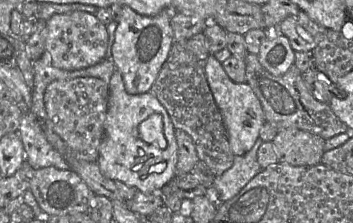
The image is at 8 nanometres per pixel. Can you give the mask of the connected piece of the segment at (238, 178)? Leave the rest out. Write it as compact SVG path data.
M259 138L254 146L243 156L234 156L232 166L216 177L207 194L215 204L219 205L236 196L241 189L263 169L257 161L257 151L264 143Z

